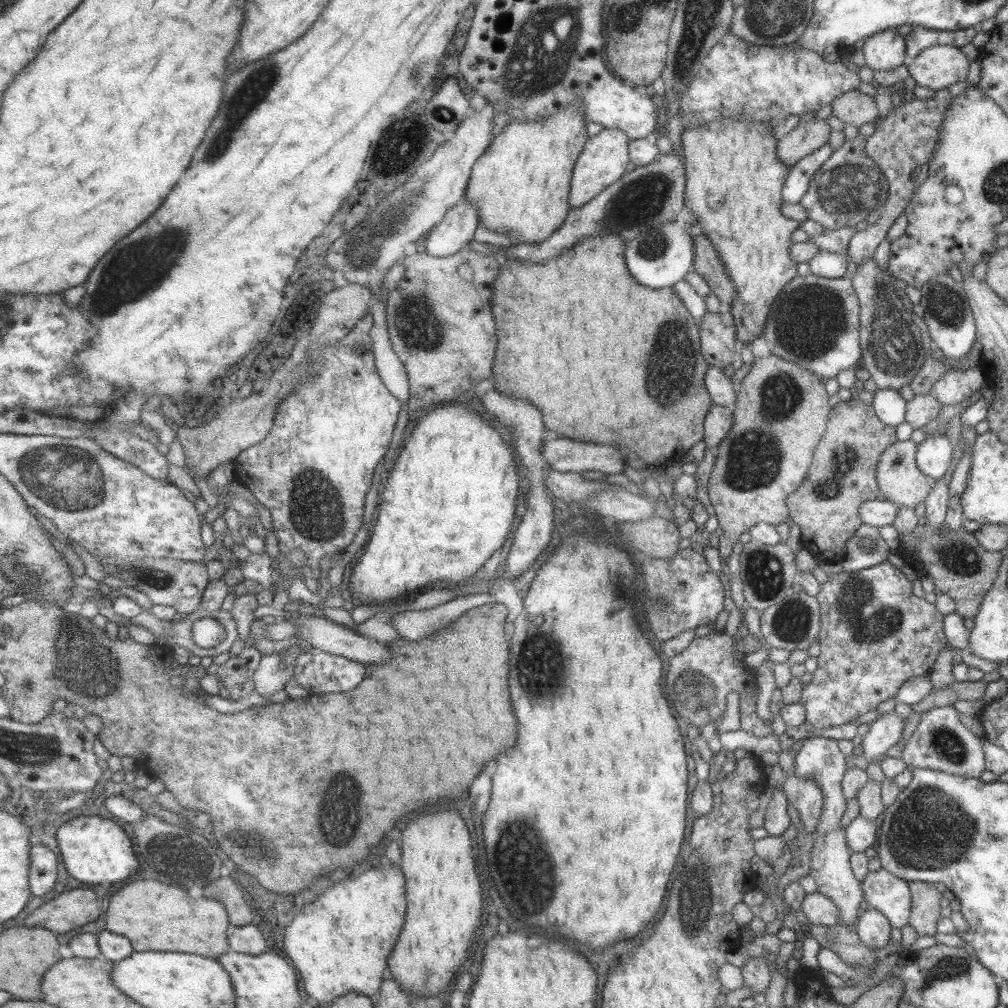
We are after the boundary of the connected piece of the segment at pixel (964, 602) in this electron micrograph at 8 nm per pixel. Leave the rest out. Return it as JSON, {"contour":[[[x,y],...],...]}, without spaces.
{"contour":[[[928,522],[915,525],[907,534],[899,535],[900,543],[895,552],[920,574],[929,575],[934,588],[950,596],[956,604],[956,613],[963,618],[973,618],[984,594],[990,589],[1002,562],[1000,552],[988,552],[962,526],[951,530],[943,524],[943,528],[934,527]]]}

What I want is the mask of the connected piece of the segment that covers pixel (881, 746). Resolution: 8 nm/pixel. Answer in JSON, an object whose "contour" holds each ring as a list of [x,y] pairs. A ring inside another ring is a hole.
{"contour":[[[895,712],[886,713],[872,721],[860,742],[863,758],[873,762],[881,754],[885,755],[885,752],[900,740],[903,724],[904,721]]]}

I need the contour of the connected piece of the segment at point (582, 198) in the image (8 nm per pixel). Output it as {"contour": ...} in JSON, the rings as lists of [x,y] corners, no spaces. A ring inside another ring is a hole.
{"contour":[[[602,129],[598,134],[589,137],[576,158],[570,178],[568,205],[571,209],[583,206],[603,188],[615,182],[625,173],[625,166],[630,161],[627,154],[629,138],[617,129]]]}

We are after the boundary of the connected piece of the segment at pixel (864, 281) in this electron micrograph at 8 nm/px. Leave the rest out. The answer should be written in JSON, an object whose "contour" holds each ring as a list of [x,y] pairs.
{"contour":[[[872,256],[856,265],[851,276],[851,284],[858,298],[858,339],[861,347],[862,367],[869,373],[877,389],[898,390],[909,384],[913,375],[920,369],[927,353],[921,347],[919,329],[906,315],[899,299],[900,292],[893,291],[893,276],[888,268],[878,268]]]}

